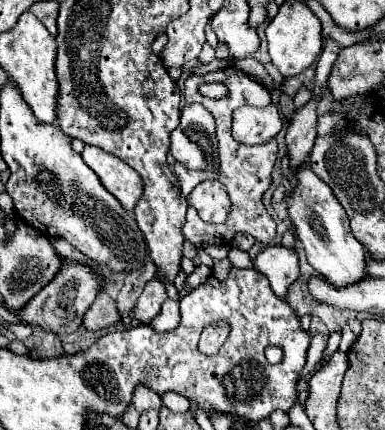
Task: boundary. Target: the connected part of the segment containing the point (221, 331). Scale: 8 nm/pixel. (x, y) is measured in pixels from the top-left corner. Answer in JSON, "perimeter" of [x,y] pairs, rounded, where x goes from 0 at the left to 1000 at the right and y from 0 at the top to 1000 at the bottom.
{"perimeter":[[[571,751],[571,756],[545,756],[525,770],[525,784],[519,784],[519,798],[514,798],[514,812],[519,821],[530,826],[556,828],[571,807],[582,802],[587,784],[597,774],[597,760],[587,751]]]}

